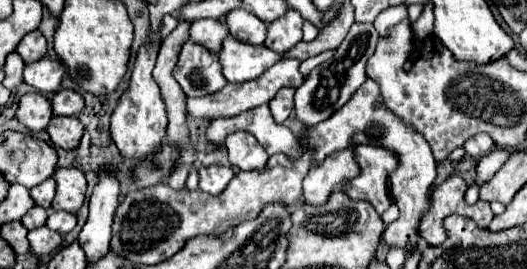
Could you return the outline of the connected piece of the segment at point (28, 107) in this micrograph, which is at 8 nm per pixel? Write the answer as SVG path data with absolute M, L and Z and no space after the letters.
M26 93L20 97L20 105L18 105L18 111L16 111L16 117L20 119L20 123L36 133L36 131L42 131L48 127L50 119L52 119L52 107L50 107L50 101L40 95L40 93Z

